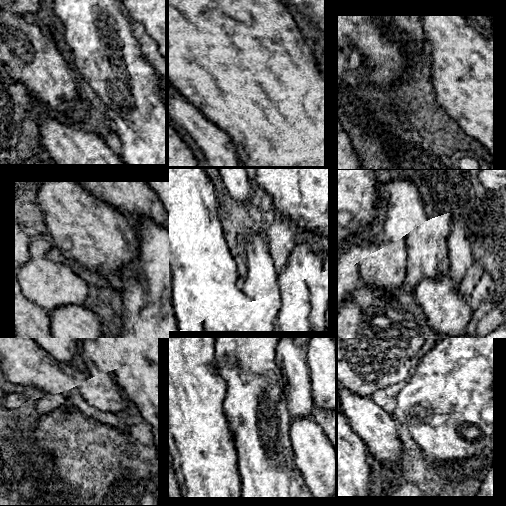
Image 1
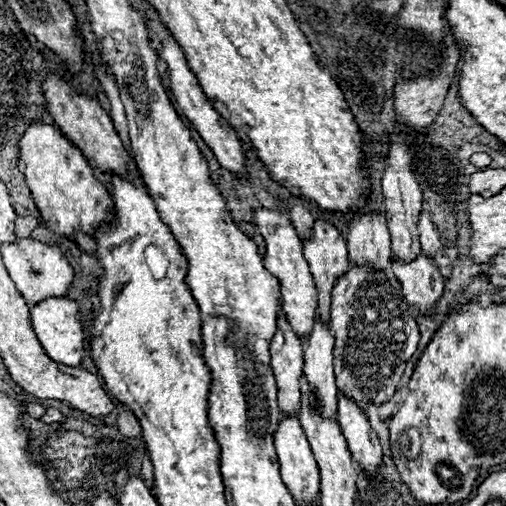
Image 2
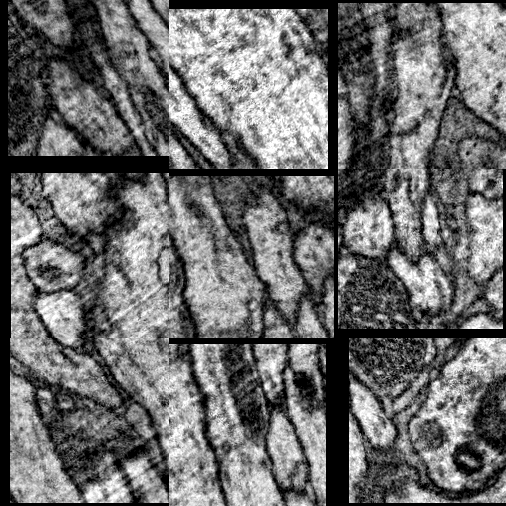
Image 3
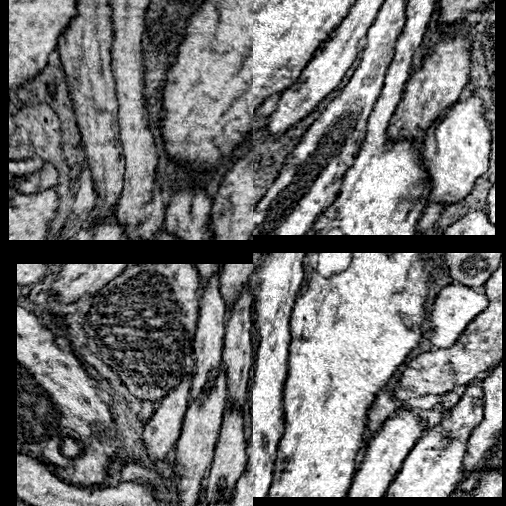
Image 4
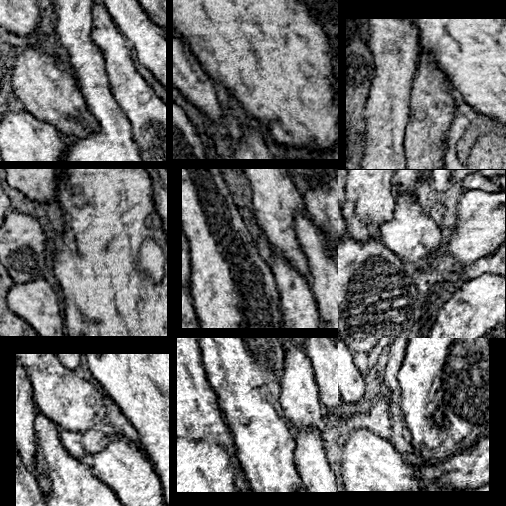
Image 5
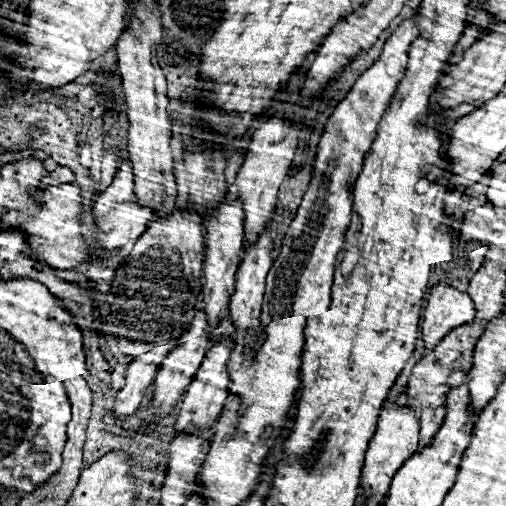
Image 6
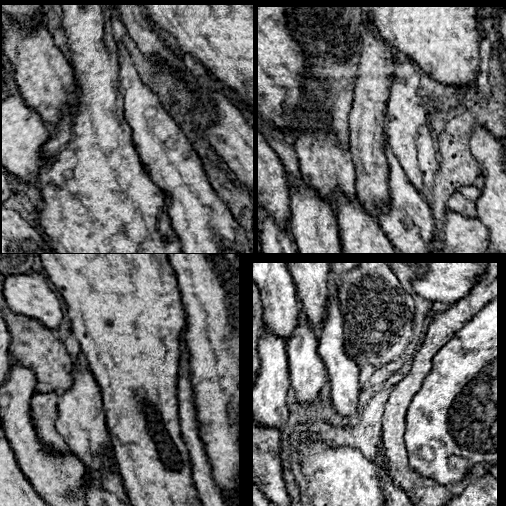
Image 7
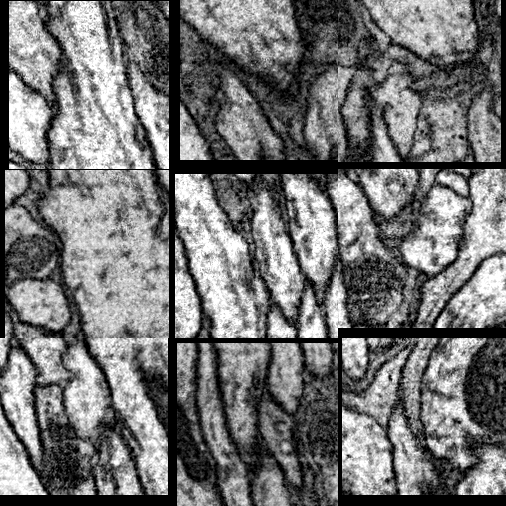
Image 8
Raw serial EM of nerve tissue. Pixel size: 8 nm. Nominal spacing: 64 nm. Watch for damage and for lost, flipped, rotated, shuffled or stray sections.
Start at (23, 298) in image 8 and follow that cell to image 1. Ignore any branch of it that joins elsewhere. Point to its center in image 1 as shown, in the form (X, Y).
(77, 332)

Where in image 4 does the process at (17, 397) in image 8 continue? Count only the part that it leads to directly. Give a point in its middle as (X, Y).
(430, 475)

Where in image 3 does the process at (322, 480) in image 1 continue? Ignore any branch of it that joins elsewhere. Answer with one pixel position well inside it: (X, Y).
(290, 468)

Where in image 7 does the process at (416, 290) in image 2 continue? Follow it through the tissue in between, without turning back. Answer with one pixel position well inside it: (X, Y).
(411, 218)

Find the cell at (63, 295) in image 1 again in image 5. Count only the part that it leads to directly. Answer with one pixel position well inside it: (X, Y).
(20, 245)

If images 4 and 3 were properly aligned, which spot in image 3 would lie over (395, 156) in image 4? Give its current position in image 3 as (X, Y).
(124, 178)

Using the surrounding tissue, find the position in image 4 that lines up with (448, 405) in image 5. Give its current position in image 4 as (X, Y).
(57, 430)

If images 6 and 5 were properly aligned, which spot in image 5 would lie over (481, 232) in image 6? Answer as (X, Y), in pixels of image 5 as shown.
(15, 235)

